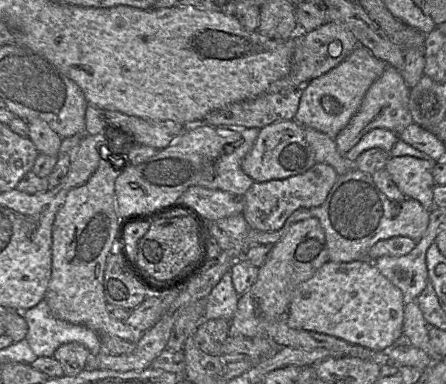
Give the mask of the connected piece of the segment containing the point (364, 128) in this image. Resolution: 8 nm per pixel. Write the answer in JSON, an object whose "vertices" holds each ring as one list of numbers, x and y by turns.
{"vertices":[[387,65,382,75,367,90,357,113,336,136,338,151,345,155,364,134,374,128,384,128,399,134,414,123,409,111,409,91,402,73,393,66]]}

